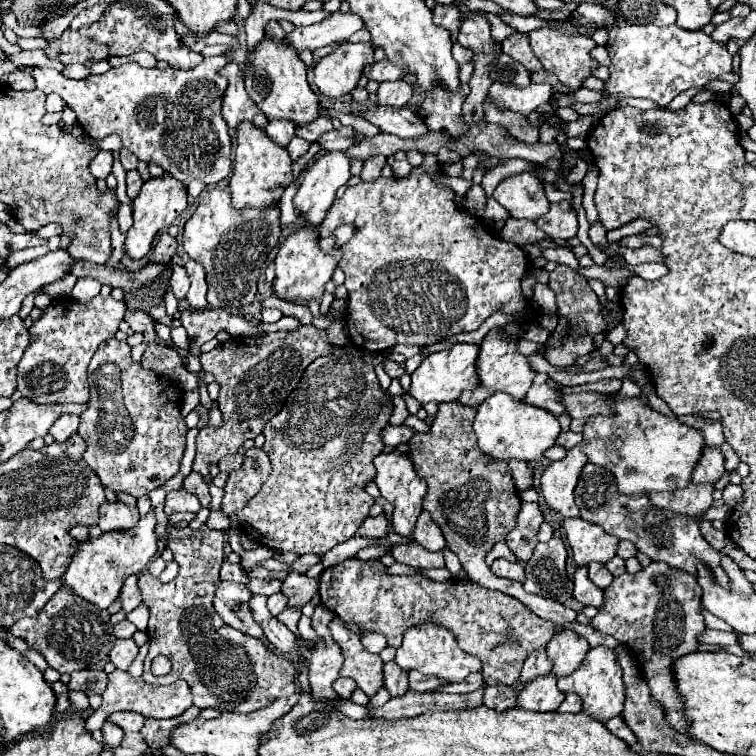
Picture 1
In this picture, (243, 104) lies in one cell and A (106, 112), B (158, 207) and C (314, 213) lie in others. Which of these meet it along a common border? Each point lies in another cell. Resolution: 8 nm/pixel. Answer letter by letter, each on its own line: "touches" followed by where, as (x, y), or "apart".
A: touches (227, 81)
B: apart
C: apart

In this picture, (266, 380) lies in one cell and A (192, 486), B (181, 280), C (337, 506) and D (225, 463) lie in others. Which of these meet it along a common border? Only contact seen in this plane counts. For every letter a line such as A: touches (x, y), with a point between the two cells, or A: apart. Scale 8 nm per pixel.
A: touches (198, 472)
B: apart
C: touches (293, 389)
D: touches (228, 454)

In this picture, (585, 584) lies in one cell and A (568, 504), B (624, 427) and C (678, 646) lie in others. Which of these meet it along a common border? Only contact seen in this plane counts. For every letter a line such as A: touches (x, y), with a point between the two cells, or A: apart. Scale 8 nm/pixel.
A: apart
B: apart
C: touches (603, 600)

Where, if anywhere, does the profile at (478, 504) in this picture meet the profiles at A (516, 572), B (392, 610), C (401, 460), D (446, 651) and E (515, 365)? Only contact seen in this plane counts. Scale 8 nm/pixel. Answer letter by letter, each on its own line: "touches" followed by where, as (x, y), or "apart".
A: touches (503, 577)
B: touches (517, 600)
C: touches (419, 478)
D: apart
E: touches (466, 404)

